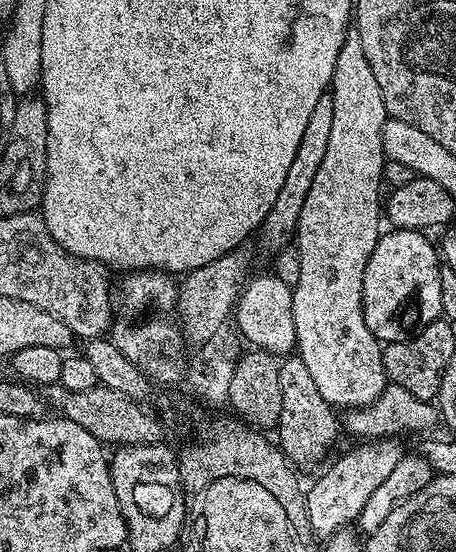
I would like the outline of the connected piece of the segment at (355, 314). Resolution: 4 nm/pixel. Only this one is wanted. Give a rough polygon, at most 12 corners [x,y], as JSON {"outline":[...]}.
{"outline":[[355,30],[294,243],[295,351],[333,409],[390,382],[362,278],[390,117]]}

